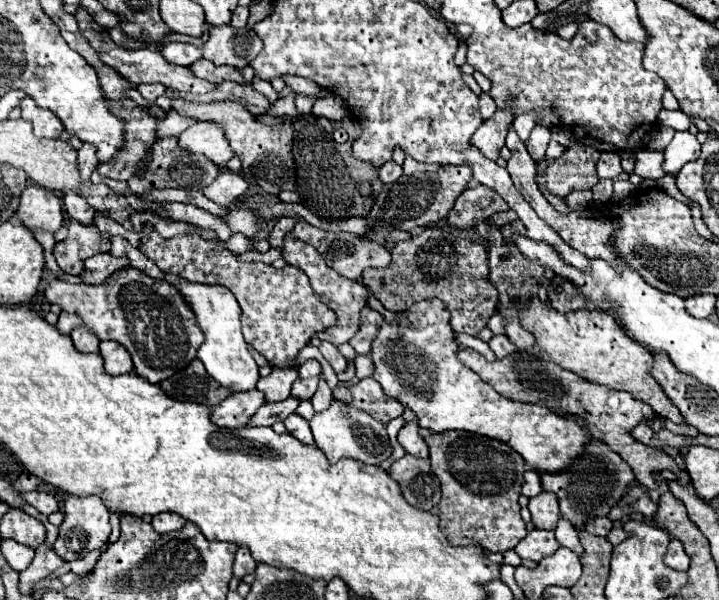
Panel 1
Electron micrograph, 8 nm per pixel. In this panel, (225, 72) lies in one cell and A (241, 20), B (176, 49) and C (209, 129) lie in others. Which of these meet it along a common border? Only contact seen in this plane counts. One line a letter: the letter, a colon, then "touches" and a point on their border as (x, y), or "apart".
A: apart
B: touches (194, 61)
C: apart

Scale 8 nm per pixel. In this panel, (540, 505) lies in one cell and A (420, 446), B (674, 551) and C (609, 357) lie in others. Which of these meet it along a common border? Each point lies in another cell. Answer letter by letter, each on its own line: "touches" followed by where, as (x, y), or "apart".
A: apart
B: apart
C: apart

